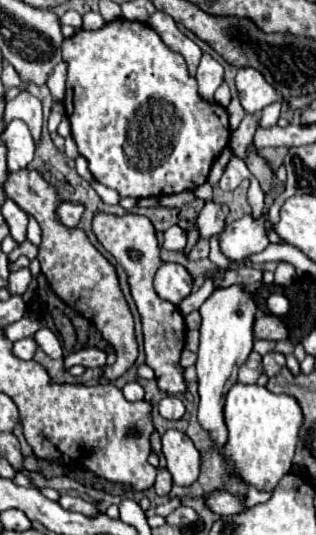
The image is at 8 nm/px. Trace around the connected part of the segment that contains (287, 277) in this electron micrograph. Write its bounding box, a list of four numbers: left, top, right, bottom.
[274,262,296,288]

